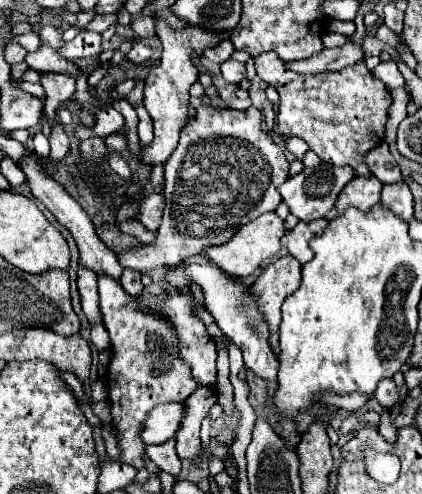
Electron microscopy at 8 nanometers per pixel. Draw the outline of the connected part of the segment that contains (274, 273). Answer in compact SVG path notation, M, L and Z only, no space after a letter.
M279 258L267 264L261 276L251 285L251 292L259 298L258 310L265 314L271 324L271 348L279 352L279 322L281 322L281 304L287 294L293 294L301 284L301 264L291 258Z

